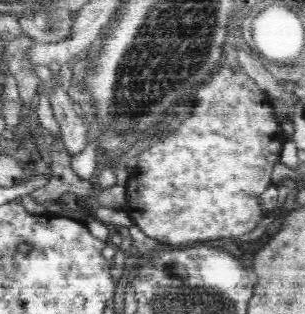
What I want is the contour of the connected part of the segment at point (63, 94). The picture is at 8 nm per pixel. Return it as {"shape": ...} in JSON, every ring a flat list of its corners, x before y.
{"shape":[[57,76,57,85,49,93,55,120,59,123,61,139,70,156,77,156,90,142,88,125,73,109,74,101,68,94,65,82]]}

